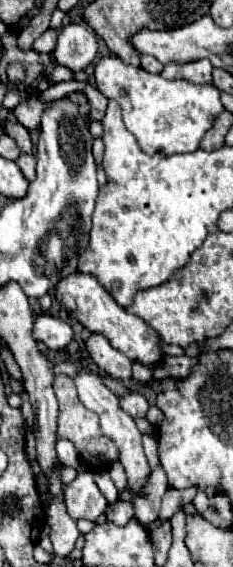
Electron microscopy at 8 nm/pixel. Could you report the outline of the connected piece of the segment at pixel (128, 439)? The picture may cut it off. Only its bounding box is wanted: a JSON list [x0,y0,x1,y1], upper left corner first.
[74,369,150,491]

